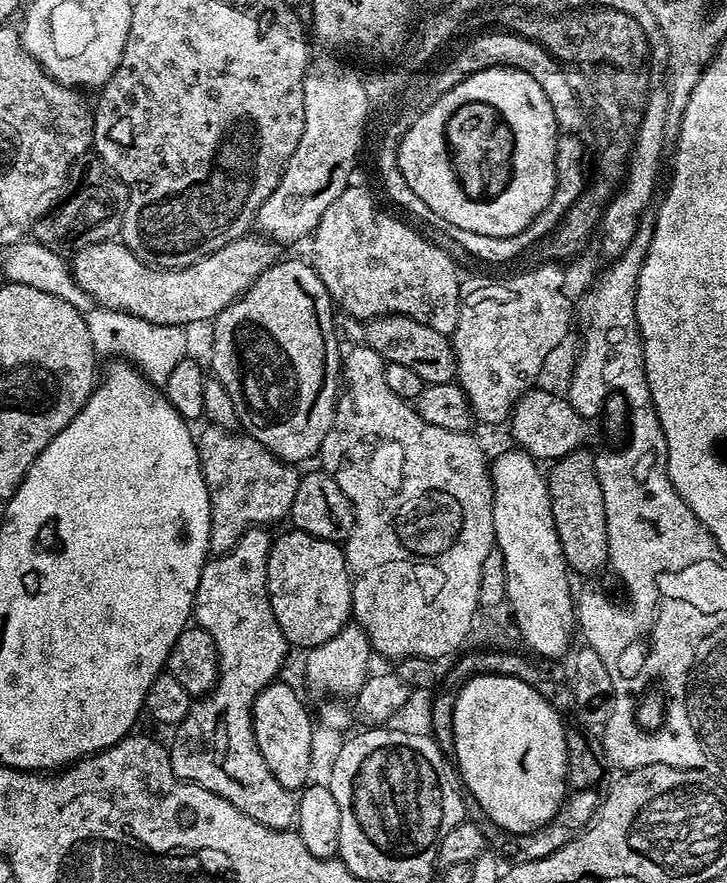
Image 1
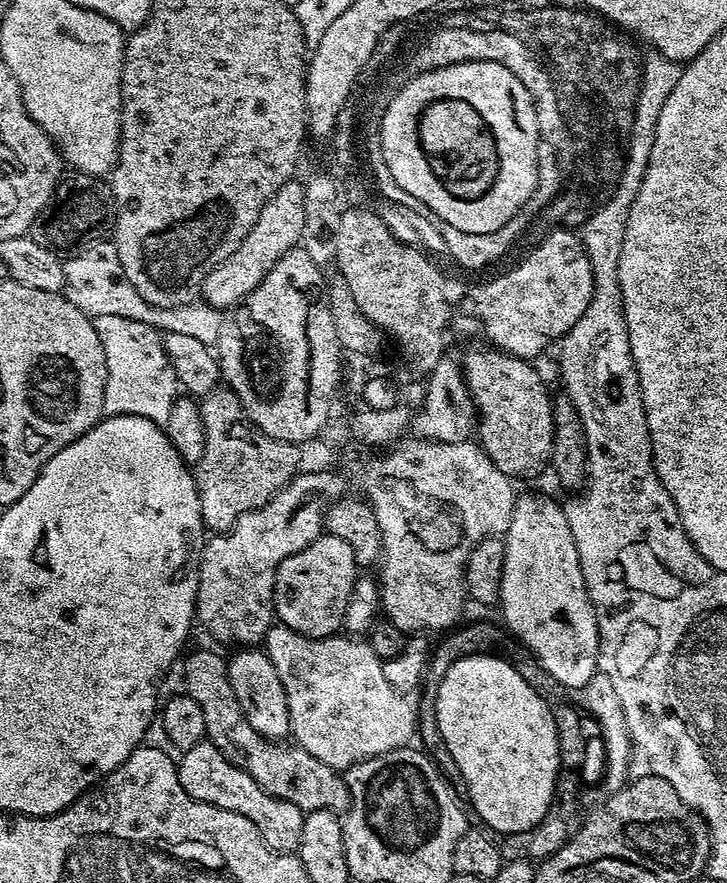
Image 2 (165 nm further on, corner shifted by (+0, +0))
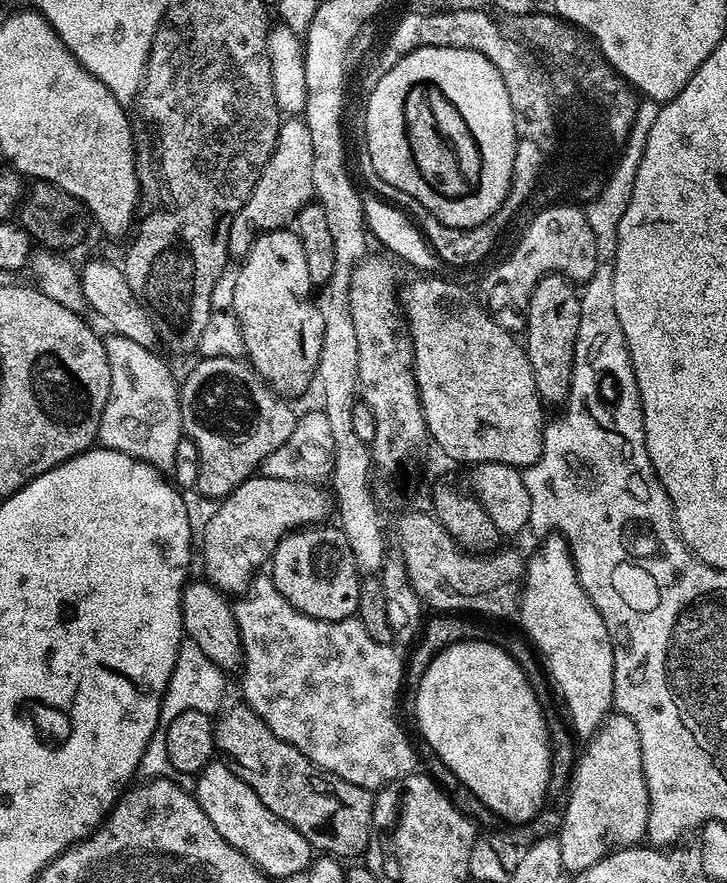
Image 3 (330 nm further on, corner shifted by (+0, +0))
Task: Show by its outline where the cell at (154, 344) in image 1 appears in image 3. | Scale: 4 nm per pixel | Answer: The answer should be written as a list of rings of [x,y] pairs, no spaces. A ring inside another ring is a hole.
[[[115,334],[105,335],[103,342],[110,362],[110,394],[96,435],[99,447],[125,452],[155,468],[171,470],[182,438],[178,380],[153,349]]]

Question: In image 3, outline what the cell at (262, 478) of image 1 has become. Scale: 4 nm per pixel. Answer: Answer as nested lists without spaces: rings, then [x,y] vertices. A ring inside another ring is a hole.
[[[210,357],[201,359],[200,364],[196,364],[192,368],[192,373],[180,384],[180,423],[182,432],[189,440],[194,440],[198,446],[198,458],[200,459],[200,469],[198,470],[198,482],[196,483],[195,491],[201,492],[204,496],[209,496],[215,502],[223,501],[228,495],[238,487],[244,480],[249,480],[250,477],[257,475],[260,463],[270,454],[274,454],[274,450],[278,450],[278,446],[282,446],[282,442],[286,442],[286,438],[290,438],[290,434],[294,434],[294,426],[298,419],[297,413],[292,413],[292,408],[287,399],[281,398],[277,393],[273,392],[264,380],[252,369],[251,364],[243,359],[234,357]]]

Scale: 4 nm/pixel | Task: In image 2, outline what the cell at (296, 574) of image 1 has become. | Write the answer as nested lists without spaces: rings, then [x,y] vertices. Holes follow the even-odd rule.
[[[321,534],[310,546],[290,554],[276,571],[274,616],[283,627],[310,638],[337,635],[344,622],[346,602],[358,575],[354,550],[342,538]]]

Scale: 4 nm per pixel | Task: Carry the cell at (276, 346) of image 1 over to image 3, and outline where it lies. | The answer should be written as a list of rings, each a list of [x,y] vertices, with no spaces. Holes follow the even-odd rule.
[[[292,230],[263,233],[257,236],[254,246],[249,250],[248,255],[239,261],[239,264],[240,266],[238,265],[235,269],[237,278],[235,279],[232,310],[236,314],[237,322],[240,323],[242,342],[244,343],[244,356],[246,357],[247,363],[251,364],[252,369],[261,376],[264,383],[281,397],[293,398],[292,396],[300,396],[307,390],[308,383],[313,383],[316,368],[320,364],[322,330],[324,329],[322,326],[322,314],[318,310],[314,299],[314,285],[310,278],[310,270],[306,270],[306,250],[302,250],[300,237]]]

